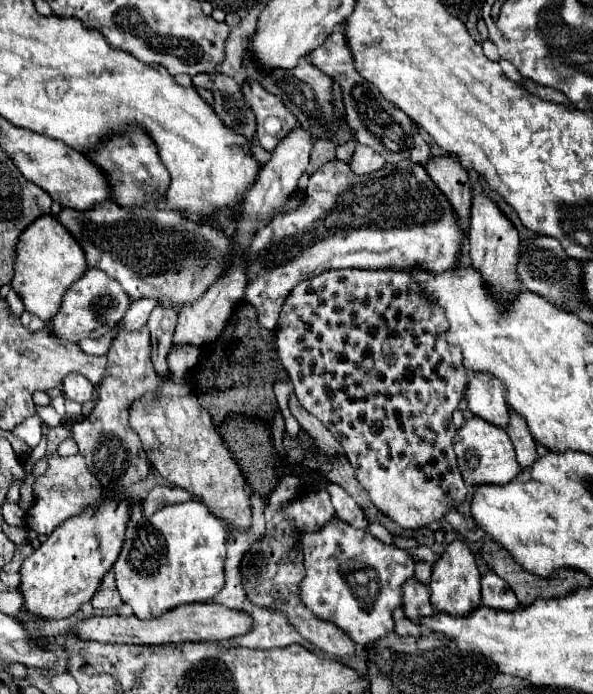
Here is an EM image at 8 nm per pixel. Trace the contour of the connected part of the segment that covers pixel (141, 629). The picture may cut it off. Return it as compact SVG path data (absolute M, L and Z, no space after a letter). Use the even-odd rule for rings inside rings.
M188 603L168 611L158 619L138 621L136 615L124 617L90 617L78 623L76 633L82 641L100 641L100 643L128 643L128 645L168 645L168 643L186 643L186 641L222 641L244 635L252 631L252 617L246 611L234 611L218 603Z

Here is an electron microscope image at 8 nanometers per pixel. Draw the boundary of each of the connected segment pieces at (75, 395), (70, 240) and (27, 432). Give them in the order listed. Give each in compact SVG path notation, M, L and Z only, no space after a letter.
M78 373L66 375L66 379L64 379L64 395L68 399L78 401L78 403L88 403L88 401L94 399L94 393L96 393L96 389L86 377L82 377Z
M42 215L22 233L16 251L12 289L18 291L30 313L38 315L44 321L50 321L60 311L66 289L74 281L78 281L86 269L86 255L78 241L66 231L66 227L56 217Z
M34 415L34 417L26 419L22 425L18 425L12 433L18 435L20 439L26 439L26 443L30 443L32 447L36 447L36 445L40 443L40 439L42 439L42 429L40 429L40 425L42 425L40 417Z

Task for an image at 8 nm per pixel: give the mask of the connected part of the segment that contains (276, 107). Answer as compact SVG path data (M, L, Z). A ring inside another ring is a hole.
M256 81L242 83L242 89L246 95L246 103L250 103L258 121L258 143L266 151L274 151L274 147L284 139L284 135L298 127L298 119L290 115L290 111L276 95L268 93Z

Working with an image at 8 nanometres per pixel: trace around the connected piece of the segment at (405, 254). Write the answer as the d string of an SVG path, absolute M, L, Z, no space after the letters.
M330 161L310 175L304 201L294 211L278 213L268 225L260 227L250 245L250 283L246 301L256 307L260 325L274 329L290 291L304 279L312 279L330 269L410 269L420 267L430 273L444 273L454 267L460 255L462 233L452 217L448 199L434 187L422 165L412 161L388 163L374 175L354 175L344 161Z

